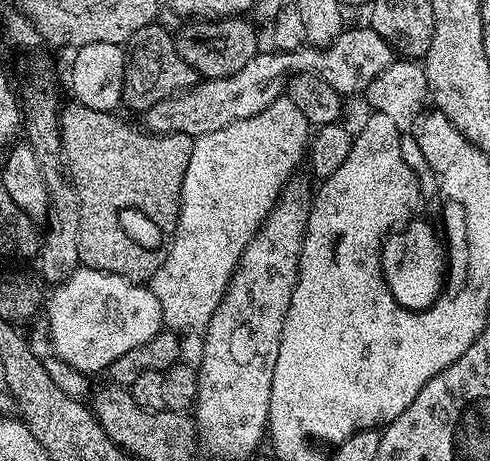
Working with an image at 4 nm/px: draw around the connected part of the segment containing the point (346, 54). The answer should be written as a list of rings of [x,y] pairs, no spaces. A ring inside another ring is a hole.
[[[370,27],[344,28],[341,36],[326,48],[300,47],[294,51],[270,52],[256,53],[255,58],[233,75],[200,80],[190,91],[161,99],[161,103],[142,110],[142,128],[148,133],[184,133],[192,139],[221,131],[221,127],[229,127],[229,123],[249,119],[265,111],[274,101],[284,96],[292,76],[301,73],[314,74],[340,95],[363,95],[373,79],[388,69],[393,60],[393,46],[381,39],[381,35],[377,35],[377,31]]]

